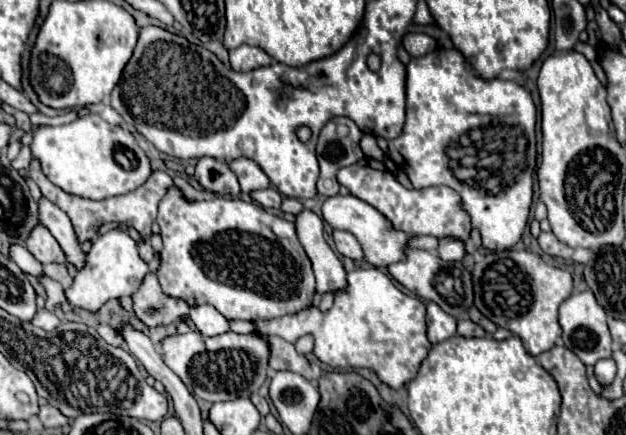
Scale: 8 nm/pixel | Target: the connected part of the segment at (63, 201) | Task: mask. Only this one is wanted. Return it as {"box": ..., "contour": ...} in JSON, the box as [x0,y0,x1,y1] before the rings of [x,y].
{"box":[29,158,173,244],"contour":[[[37,158],[31,160],[29,164],[29,176],[37,182],[37,186],[41,188],[43,196],[47,200],[51,200],[53,204],[57,204],[71,220],[73,224],[73,230],[77,234],[77,242],[79,244],[85,244],[89,240],[93,240],[97,236],[97,230],[107,224],[107,222],[119,222],[119,224],[125,224],[125,226],[131,226],[135,228],[139,234],[141,234],[141,240],[145,242],[149,236],[151,236],[151,226],[155,222],[155,216],[157,216],[157,204],[161,202],[161,198],[165,196],[167,188],[173,184],[171,178],[165,174],[165,172],[153,172],[149,176],[149,180],[139,186],[137,190],[129,192],[129,194],[123,194],[123,196],[113,196],[113,198],[107,198],[107,200],[87,200],[87,198],[81,198],[81,196],[73,196],[73,194],[67,194],[63,192],[59,186],[55,186],[53,182],[49,182],[49,178],[41,172],[41,164]]]}

